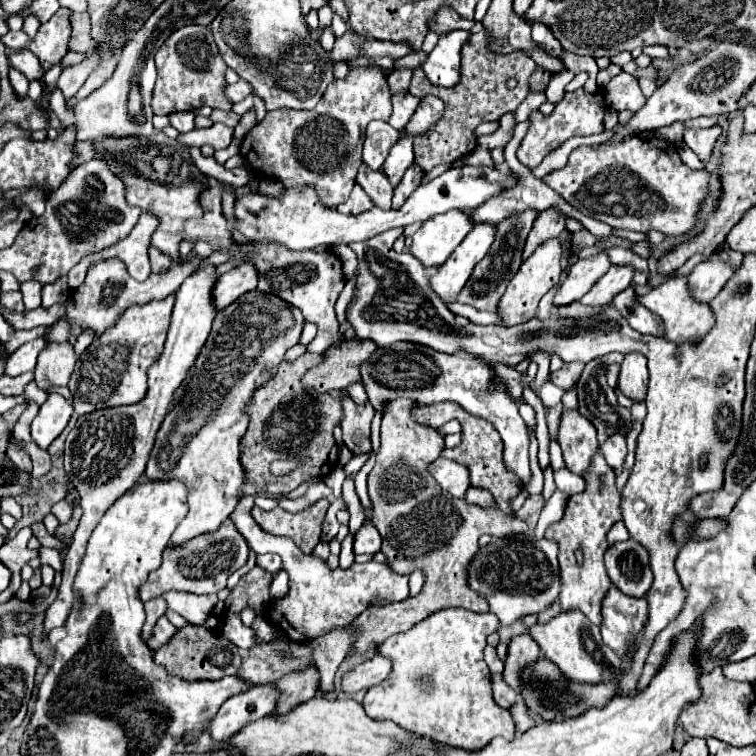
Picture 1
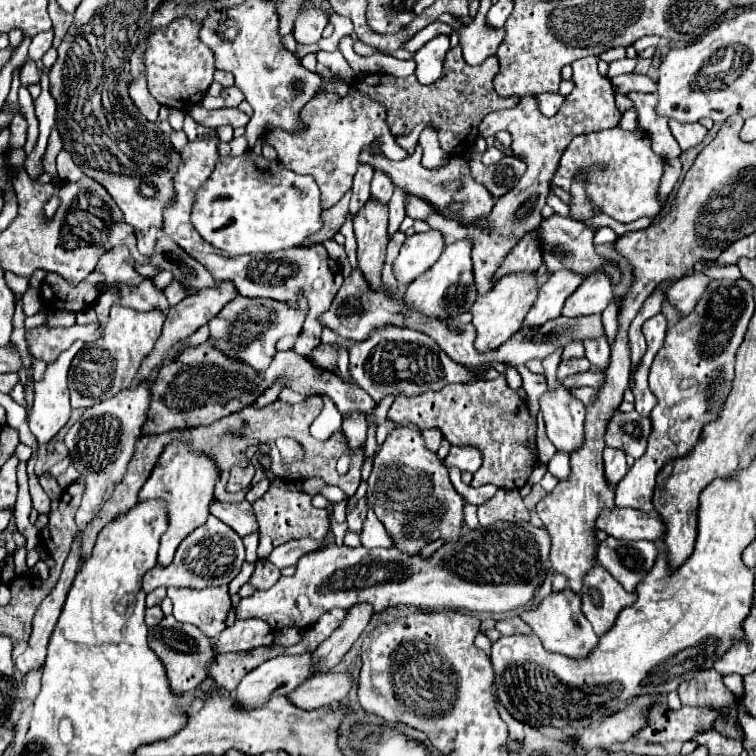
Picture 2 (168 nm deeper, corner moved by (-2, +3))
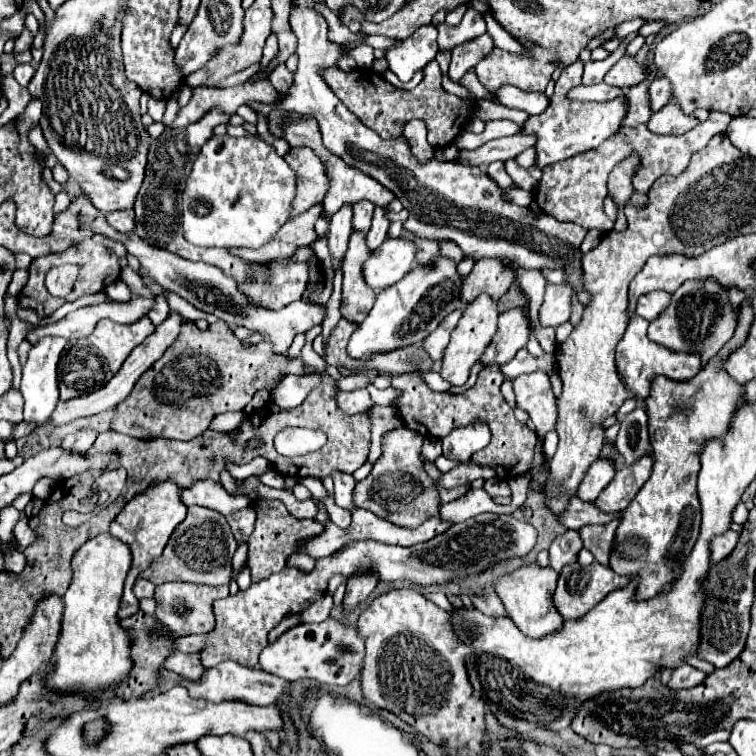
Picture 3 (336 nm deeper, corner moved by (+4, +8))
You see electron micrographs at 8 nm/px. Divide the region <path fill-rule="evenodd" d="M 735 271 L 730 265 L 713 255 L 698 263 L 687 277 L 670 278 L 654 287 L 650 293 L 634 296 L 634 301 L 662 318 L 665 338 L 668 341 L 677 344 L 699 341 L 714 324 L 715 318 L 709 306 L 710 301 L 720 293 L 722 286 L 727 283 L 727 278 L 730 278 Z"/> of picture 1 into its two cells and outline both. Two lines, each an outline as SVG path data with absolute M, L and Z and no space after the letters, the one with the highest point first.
M716 255L705 258L687 276L687 288L691 300L698 304L709 304L727 283L727 278L730 278L735 271Z
M686 276L670 278L670 280L654 287L650 293L634 296L634 301L661 317L665 329L665 338L677 344L686 341L699 341L714 324L715 318L709 304L698 304L691 300Z

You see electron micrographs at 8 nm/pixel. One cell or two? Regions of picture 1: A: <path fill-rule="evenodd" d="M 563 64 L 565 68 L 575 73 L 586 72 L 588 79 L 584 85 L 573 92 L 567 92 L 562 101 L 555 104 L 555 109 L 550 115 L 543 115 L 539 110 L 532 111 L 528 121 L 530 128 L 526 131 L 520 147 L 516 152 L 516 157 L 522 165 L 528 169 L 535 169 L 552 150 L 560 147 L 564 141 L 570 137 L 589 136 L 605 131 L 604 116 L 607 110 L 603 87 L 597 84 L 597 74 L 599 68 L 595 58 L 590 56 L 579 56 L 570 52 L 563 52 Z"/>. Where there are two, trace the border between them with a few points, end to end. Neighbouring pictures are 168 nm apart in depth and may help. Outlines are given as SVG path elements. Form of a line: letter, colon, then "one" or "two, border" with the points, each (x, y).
A: one

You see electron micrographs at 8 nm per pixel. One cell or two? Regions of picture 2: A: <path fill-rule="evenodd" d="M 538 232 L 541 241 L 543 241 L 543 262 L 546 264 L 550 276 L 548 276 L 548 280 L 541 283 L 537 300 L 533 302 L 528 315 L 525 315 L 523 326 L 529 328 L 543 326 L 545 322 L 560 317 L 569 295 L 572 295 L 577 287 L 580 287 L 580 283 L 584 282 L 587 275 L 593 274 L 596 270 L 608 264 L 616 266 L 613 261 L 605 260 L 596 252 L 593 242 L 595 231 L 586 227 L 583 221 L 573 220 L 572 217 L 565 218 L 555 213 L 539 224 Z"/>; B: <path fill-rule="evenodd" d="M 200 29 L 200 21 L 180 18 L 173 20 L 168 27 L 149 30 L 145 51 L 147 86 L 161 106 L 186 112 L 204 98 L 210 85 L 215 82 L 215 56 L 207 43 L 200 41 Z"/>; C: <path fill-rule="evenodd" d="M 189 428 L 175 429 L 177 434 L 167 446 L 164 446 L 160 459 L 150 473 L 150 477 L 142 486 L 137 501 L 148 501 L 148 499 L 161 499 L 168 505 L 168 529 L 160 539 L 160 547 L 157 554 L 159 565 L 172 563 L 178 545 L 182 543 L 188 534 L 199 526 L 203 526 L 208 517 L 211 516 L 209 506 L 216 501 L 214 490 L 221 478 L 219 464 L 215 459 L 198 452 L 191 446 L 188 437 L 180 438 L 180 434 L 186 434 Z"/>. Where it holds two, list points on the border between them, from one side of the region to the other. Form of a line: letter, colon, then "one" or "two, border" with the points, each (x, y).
A: two, border (550, 273), (558, 269), (567, 268), (573, 272), (586, 275)
B: one
C: one

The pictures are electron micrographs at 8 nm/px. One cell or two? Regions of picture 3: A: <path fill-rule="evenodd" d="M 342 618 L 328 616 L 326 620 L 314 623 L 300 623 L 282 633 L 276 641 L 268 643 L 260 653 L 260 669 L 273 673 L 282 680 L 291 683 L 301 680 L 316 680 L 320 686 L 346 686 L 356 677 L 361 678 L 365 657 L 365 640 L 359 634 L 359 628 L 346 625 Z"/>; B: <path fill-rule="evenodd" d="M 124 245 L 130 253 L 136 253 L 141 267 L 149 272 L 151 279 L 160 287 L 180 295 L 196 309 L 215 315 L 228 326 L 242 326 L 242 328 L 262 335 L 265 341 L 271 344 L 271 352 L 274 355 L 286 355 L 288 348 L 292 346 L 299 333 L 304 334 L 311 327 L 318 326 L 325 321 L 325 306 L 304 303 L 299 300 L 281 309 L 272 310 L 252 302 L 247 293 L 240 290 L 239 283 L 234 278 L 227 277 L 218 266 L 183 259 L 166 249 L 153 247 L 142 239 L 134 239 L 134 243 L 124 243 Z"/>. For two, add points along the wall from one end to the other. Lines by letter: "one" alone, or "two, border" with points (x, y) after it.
A: one
B: one

